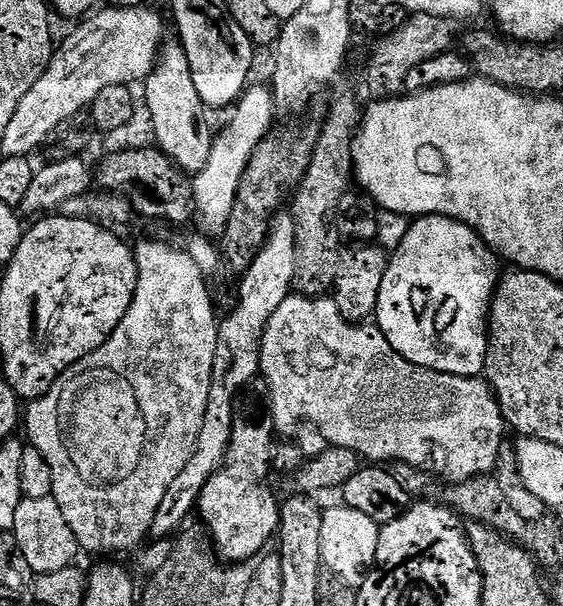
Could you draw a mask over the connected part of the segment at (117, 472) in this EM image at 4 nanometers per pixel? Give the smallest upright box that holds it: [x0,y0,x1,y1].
[26,242,220,554]

